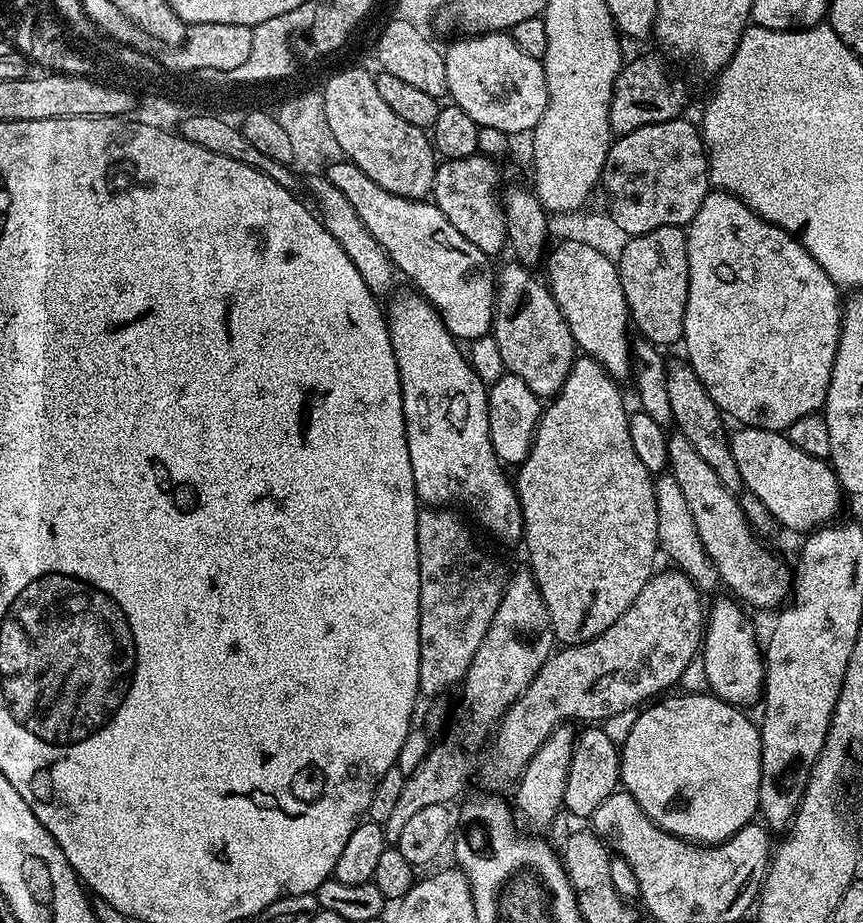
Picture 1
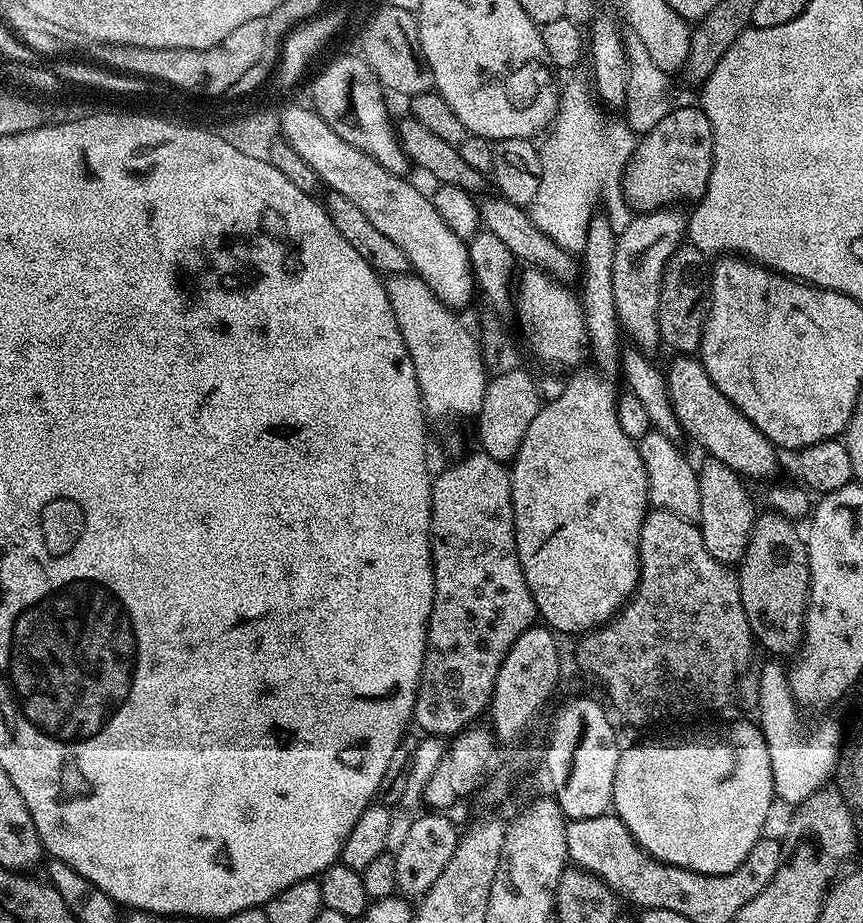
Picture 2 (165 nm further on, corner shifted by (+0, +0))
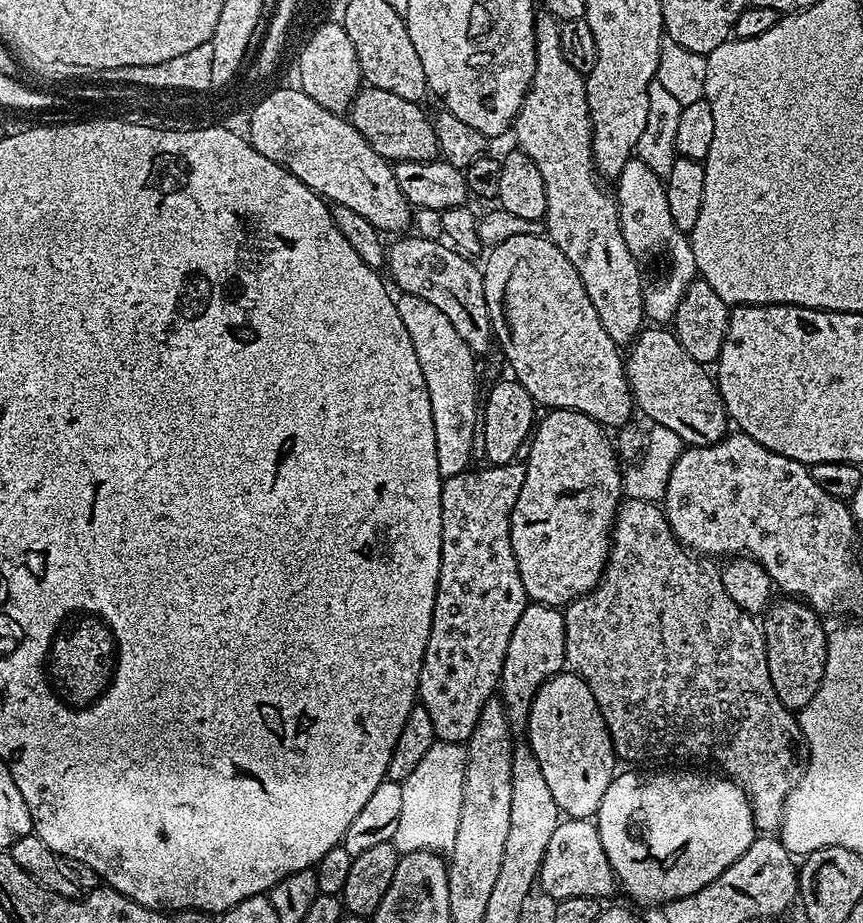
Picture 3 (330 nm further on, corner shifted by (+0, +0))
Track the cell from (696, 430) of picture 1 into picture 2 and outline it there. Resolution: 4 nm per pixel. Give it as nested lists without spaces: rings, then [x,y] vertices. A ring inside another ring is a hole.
[[[705,455],[703,459],[704,461],[699,461],[696,473],[698,499],[702,501],[698,521],[702,542],[706,542],[706,550],[710,550],[710,554],[714,554],[714,558],[718,558],[718,562],[736,566],[744,558],[758,509],[752,505],[752,496],[744,486],[745,481],[739,472],[730,470],[730,466],[726,466],[726,462],[713,456]]]

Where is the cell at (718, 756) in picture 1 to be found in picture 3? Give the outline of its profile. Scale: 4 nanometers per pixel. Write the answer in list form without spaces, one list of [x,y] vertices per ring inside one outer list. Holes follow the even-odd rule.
[[[640,770],[632,771],[636,772],[621,771],[612,777],[606,794],[602,794],[602,802],[600,809],[595,814],[594,823],[596,829],[600,831],[606,858],[610,858],[610,866],[614,870],[619,887],[633,900],[633,902],[631,901],[633,905],[657,904],[657,906],[663,906],[670,900],[686,898],[686,894],[694,894],[698,890],[702,890],[702,886],[714,882],[714,878],[718,878],[718,874],[722,874],[722,870],[726,870],[734,862],[738,862],[738,858],[742,858],[742,854],[746,854],[748,847],[755,842],[758,829],[754,822],[752,804],[748,800],[747,792],[735,780],[725,778],[720,774],[699,776],[696,772],[656,772],[653,776],[643,776]]]

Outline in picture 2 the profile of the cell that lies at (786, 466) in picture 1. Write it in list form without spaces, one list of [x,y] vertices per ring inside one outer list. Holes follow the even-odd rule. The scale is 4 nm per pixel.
[[[676,358],[666,368],[666,379],[670,402],[685,437],[689,436],[698,447],[705,448],[707,455],[726,462],[726,466],[739,472],[741,477],[768,476],[775,470],[777,449],[752,425],[750,418],[742,415],[734,402],[710,382],[699,359]]]

